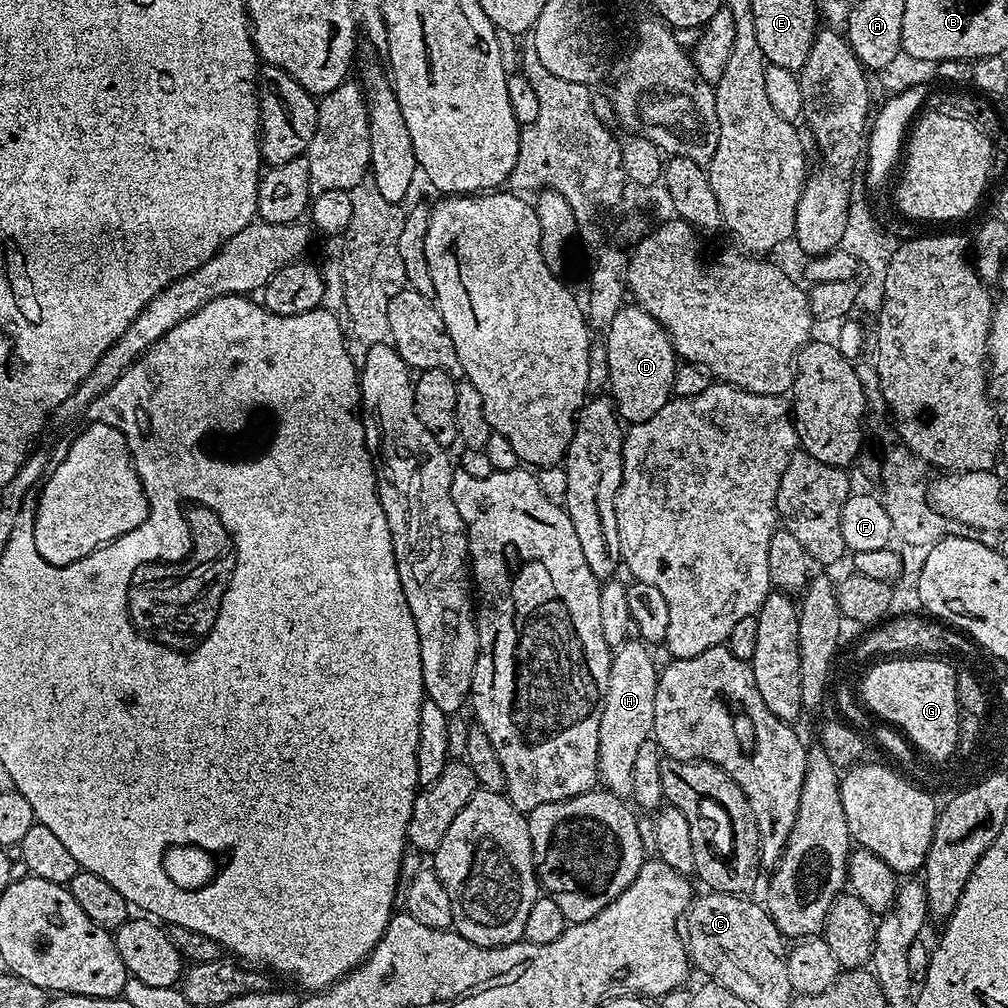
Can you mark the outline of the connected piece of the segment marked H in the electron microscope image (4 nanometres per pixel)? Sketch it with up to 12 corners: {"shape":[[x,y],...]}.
{"shape":[[649,645],[612,652],[598,780],[631,797],[652,736],[658,664]]}

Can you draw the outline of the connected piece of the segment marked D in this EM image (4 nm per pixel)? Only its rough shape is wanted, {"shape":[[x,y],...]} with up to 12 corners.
{"shape":[[628,302],[606,330],[608,388],[621,421],[673,399],[666,330]]}

